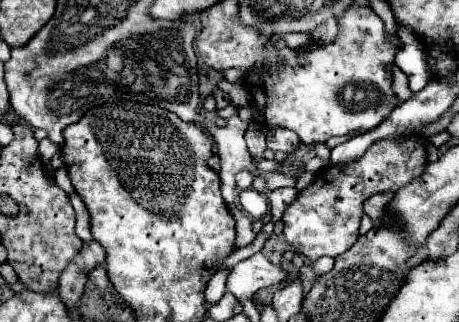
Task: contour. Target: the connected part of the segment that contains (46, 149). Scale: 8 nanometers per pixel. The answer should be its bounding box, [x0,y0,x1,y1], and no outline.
[37,137,59,163]

